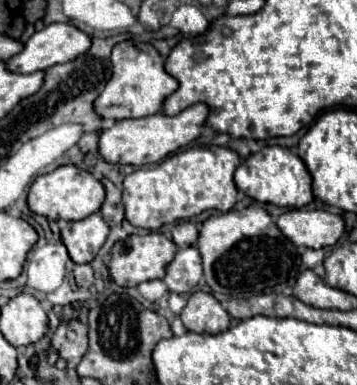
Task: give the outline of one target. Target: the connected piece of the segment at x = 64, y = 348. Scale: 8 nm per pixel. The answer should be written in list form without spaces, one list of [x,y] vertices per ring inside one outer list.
[[[77,319],[63,321],[57,327],[51,345],[59,353],[59,357],[63,357],[67,365],[75,369],[83,355],[87,353],[87,325],[79,323]]]

